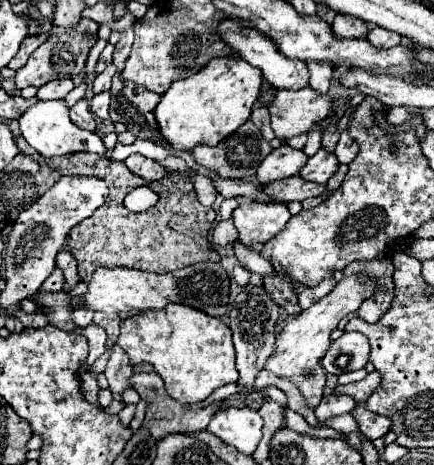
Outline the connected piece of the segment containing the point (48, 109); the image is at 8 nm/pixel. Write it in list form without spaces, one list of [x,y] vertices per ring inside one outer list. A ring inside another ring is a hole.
[[[52,99],[52,101],[38,101],[34,107],[26,109],[20,117],[18,117],[18,125],[20,125],[20,133],[22,137],[28,141],[28,145],[32,149],[36,149],[40,155],[46,157],[54,157],[54,155],[68,155],[72,151],[92,151],[96,155],[106,157],[108,149],[104,147],[102,139],[92,133],[92,131],[84,131],[80,127],[76,127],[70,117],[68,117],[68,105],[66,99]]]

